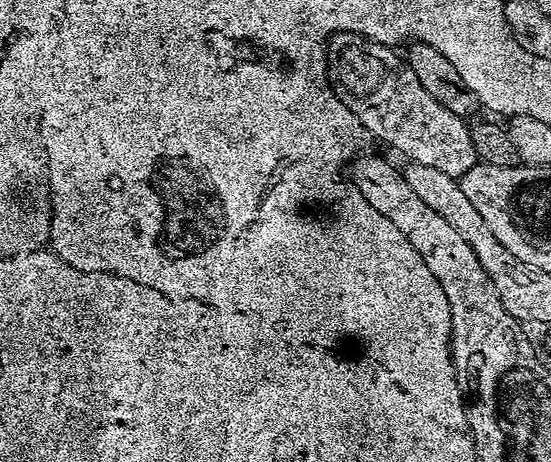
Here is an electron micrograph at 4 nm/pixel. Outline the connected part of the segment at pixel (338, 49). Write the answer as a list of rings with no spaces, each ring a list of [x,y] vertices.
[[[338,32],[328,39],[326,53],[328,53],[326,78],[332,91],[340,97],[342,104],[346,104],[346,108],[350,108],[350,112],[354,112],[354,116],[371,137],[373,134],[378,141],[393,146],[400,154],[405,154],[405,159],[409,163],[433,165],[434,168],[446,172],[447,176],[457,180],[470,167],[476,165],[478,159],[469,123],[454,116],[450,108],[442,108],[442,104],[438,104],[438,100],[434,100],[434,96],[430,96],[426,88],[422,88],[418,76],[414,76],[414,68],[410,68],[408,61],[401,55],[399,58],[393,47],[370,40],[365,34]]]

